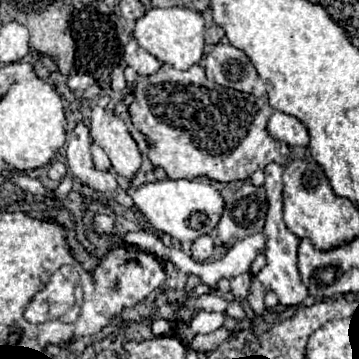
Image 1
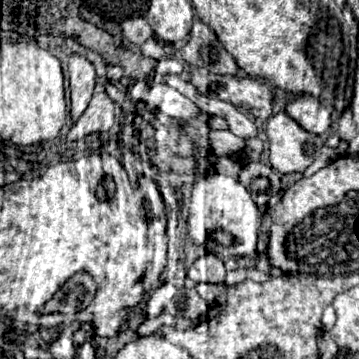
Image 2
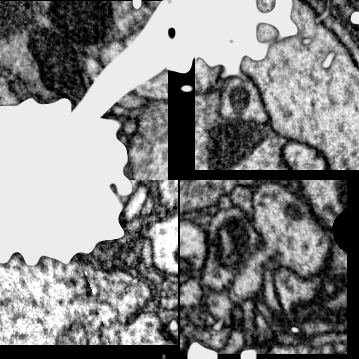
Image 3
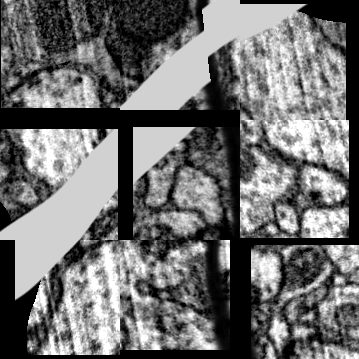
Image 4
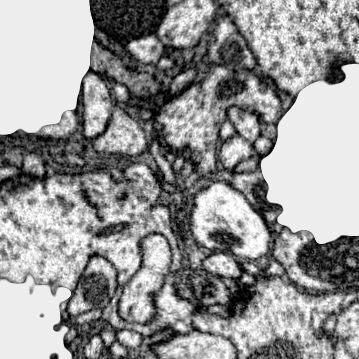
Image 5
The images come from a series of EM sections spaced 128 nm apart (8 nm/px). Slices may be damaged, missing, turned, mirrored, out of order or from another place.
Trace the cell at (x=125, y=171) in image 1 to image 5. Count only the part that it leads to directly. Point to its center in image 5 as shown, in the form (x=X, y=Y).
(x=125, y=138)

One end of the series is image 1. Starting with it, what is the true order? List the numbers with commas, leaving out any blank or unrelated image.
1, 3, 4, 5, 2

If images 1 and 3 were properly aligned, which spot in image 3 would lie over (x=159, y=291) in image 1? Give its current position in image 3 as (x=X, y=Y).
(x=148, y=314)

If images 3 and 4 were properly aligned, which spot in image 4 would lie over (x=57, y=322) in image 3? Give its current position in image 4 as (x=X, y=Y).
(x=118, y=312)

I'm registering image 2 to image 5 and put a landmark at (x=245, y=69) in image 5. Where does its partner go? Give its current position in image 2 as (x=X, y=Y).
(x=225, y=76)

